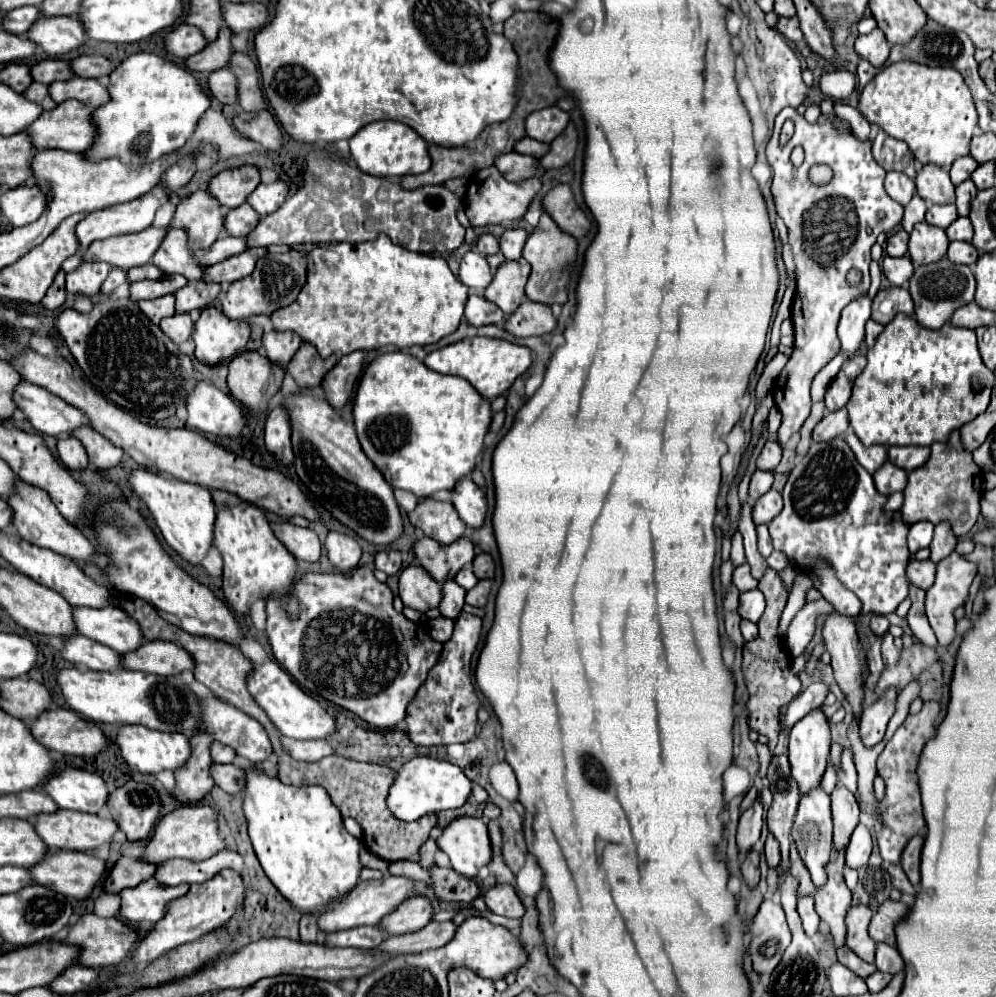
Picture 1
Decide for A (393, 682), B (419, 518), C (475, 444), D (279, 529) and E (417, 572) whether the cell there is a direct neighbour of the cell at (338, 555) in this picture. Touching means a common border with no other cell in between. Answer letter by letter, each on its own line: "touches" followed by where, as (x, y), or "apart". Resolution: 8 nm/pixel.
A: touches (346, 572)
B: apart
C: apart
D: touches (322, 549)
E: apart

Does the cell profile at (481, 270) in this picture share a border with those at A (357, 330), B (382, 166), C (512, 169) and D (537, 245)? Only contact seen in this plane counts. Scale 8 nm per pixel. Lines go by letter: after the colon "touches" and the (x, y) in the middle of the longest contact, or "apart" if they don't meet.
A: touches (462, 282)
B: apart
C: apart
D: apart

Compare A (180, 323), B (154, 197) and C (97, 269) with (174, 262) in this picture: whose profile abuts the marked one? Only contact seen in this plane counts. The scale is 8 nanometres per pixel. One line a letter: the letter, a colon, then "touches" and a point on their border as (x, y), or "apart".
A: apart
B: apart
C: apart

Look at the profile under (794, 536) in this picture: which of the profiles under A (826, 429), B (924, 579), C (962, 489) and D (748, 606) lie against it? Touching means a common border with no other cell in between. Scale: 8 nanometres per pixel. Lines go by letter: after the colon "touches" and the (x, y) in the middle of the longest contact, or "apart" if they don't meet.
A: touches (828, 440)
B: touches (905, 570)
C: touches (903, 518)
D: apart

